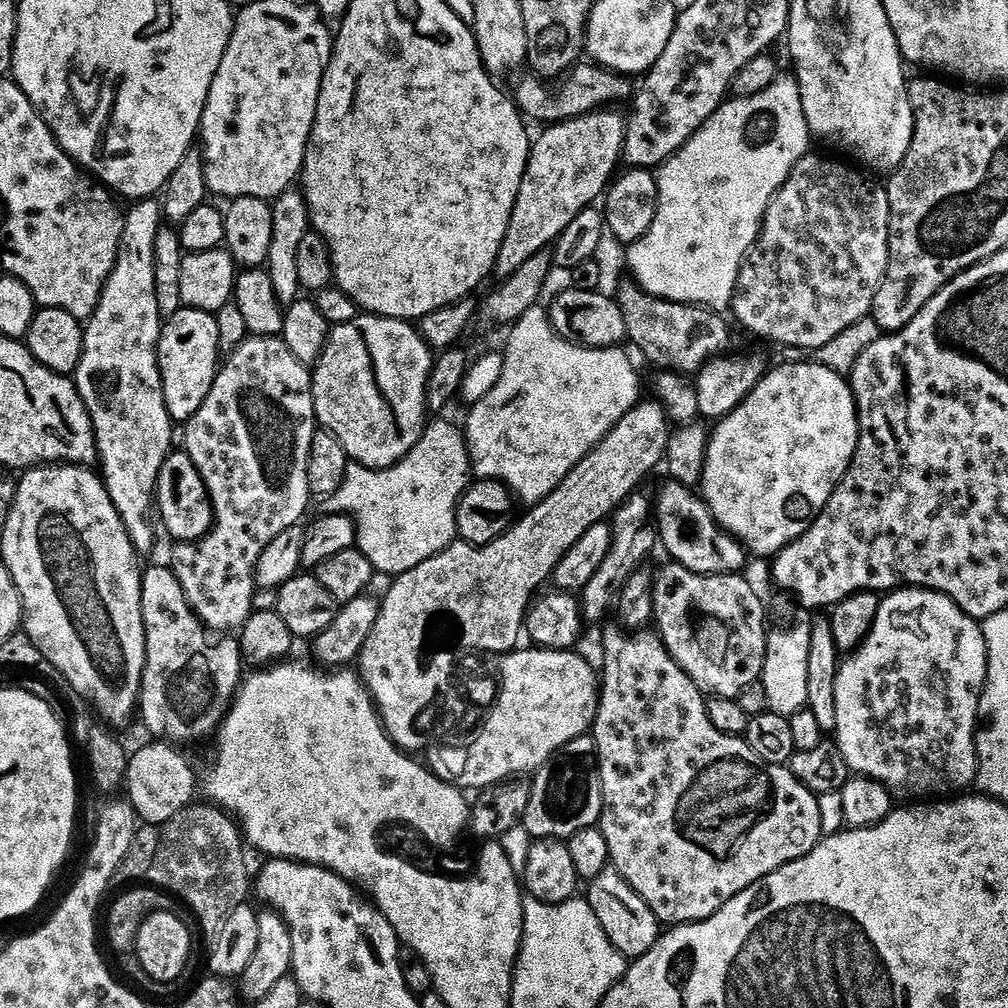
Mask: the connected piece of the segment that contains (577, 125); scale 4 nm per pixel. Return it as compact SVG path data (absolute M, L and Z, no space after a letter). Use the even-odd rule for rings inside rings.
M596 110L587 116L578 116L575 120L565 120L562 124L545 127L544 133L538 138L535 137L528 157L528 174L524 177L524 185L521 186L520 196L516 199L515 215L512 218L512 228L515 230L509 231L500 251L498 272L501 272L501 277L507 278L519 270L519 267L536 251L550 244L548 236L551 238L560 236L565 225L574 222L581 211L595 205L597 203L595 200L598 198L600 200L605 195L613 179L612 171L615 170L616 163L619 165L622 160L625 125L625 117L623 115L620 117L616 110ZM518 244L528 244L528 248L520 252Z

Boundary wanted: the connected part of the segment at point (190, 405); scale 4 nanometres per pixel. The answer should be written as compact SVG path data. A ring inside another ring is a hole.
M181 307L179 311L173 314L169 324L167 321L161 327L158 345L160 370L164 378L164 401L176 422L190 419L203 404L205 406L218 371L216 359L222 355L216 316L197 308Z

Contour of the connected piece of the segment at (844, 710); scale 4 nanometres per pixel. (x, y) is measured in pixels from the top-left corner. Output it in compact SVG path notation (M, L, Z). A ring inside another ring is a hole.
M901 588L889 595L886 600L886 606L881 607L877 614L876 621L873 622L872 631L869 633L867 639L860 647L847 657L839 665L836 674L836 685L834 686L834 706L837 708L837 726L834 731L834 744L838 749L839 755L844 755L844 760L853 768L857 777L864 777L870 780L876 780L884 788L888 790L893 797L899 796L936 796L932 798L948 798L953 794L963 793L965 790L971 789L975 785L978 773L978 722L976 726L976 716L981 711L981 696L984 693L984 684L987 681L987 662L988 662L988 646L987 641L983 638L983 632L980 629L979 623L973 616L968 616L961 610L956 603L948 596L944 596L940 592L932 592L929 588Z

